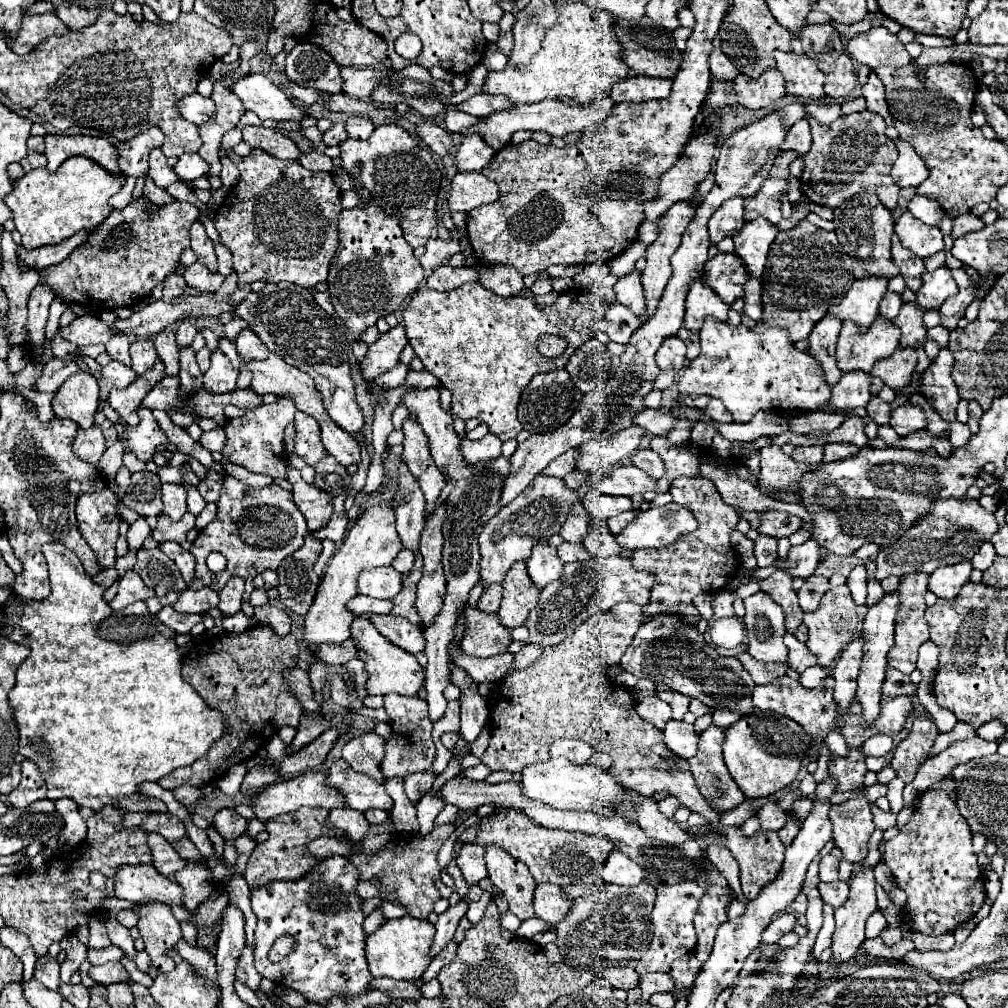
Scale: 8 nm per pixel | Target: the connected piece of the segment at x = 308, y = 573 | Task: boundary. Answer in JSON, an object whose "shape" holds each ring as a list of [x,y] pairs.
{"shape":[[[306,535],[304,545],[290,557],[282,559],[278,573],[278,593],[280,601],[298,615],[304,615],[314,601],[314,591],[318,587],[318,575],[314,573],[314,563],[322,551],[322,543]]]}

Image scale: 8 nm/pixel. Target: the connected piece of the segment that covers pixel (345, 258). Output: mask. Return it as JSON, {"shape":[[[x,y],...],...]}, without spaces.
{"shape":[[[376,203],[344,209],[338,215],[338,239],[340,249],[330,265],[328,291],[338,317],[346,323],[352,337],[360,341],[370,325],[380,317],[394,313],[404,299],[420,287],[426,271],[406,243],[398,219],[380,211]]]}

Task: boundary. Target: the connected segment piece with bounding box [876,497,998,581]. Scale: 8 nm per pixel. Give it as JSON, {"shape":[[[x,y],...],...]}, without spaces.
{"shape":[[[936,497],[930,503],[930,511],[926,517],[918,519],[900,539],[898,547],[880,549],[876,557],[876,577],[882,581],[888,575],[904,577],[908,573],[932,573],[942,565],[954,565],[958,561],[970,561],[974,551],[984,541],[990,541],[994,531],[998,529],[994,513],[986,511],[976,499],[942,499]]]}

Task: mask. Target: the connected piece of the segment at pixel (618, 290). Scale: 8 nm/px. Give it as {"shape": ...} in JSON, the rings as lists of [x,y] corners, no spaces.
{"shape":[[[632,271],[624,279],[620,279],[614,285],[614,293],[616,293],[618,303],[626,305],[636,317],[642,317],[646,313],[646,299],[644,299],[644,291],[638,279],[638,271]]]}

